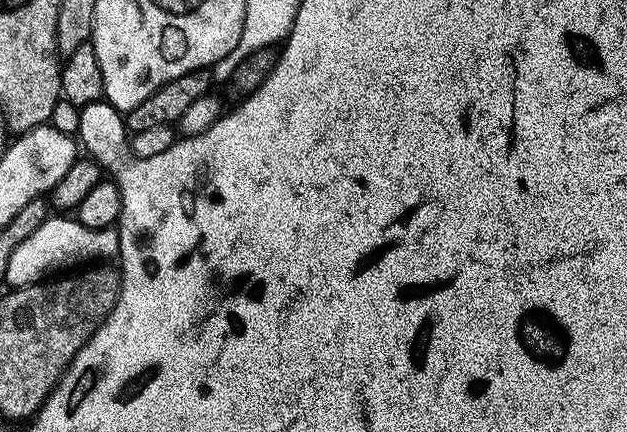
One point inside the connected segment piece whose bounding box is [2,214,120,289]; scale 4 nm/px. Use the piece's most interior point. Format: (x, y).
(61, 241)

